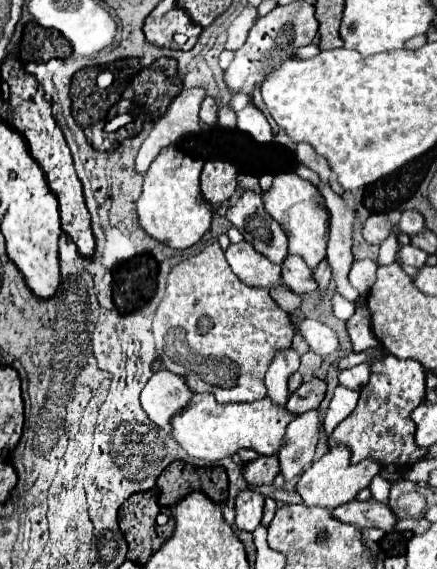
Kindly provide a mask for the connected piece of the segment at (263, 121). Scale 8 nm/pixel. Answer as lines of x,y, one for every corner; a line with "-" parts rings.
247,106
237,112
237,128
251,134
257,142
271,142
273,132
265,114
257,106

